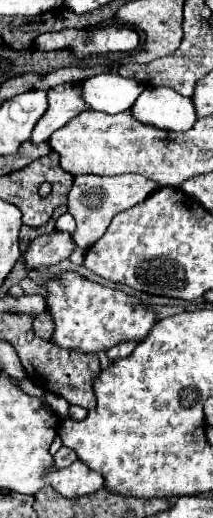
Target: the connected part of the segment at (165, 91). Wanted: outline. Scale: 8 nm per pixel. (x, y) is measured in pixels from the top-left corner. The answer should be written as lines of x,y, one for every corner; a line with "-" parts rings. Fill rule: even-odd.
147,87
135,101
133,115
143,123
173,131
187,131
197,119
192,99
169,87

